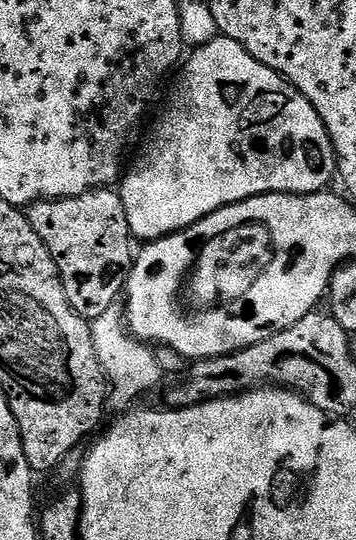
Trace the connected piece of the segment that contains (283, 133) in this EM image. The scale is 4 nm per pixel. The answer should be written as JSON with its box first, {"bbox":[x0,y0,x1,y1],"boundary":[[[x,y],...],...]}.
{"bbox":[119,34,337,241],"boundary":[[[218,34],[214,40],[207,42],[201,48],[192,49],[180,72],[181,77],[178,78],[177,85],[174,86],[173,93],[165,104],[165,113],[157,120],[157,129],[150,134],[149,141],[142,146],[141,153],[137,156],[137,164],[131,165],[130,168],[128,165],[119,184],[119,195],[123,202],[123,210],[127,214],[129,234],[134,241],[161,240],[172,232],[181,232],[184,228],[190,228],[195,222],[211,215],[215,210],[225,208],[228,204],[237,204],[252,196],[266,196],[272,192],[289,192],[293,196],[306,196],[312,192],[324,192],[332,185],[329,183],[337,176],[337,155],[327,134],[327,126],[323,126],[323,118],[319,118],[315,106],[311,106],[307,98],[300,96],[295,86],[288,84],[275,70],[263,66],[263,62],[251,58],[251,54],[247,54],[247,50],[239,46],[239,42]]]}

